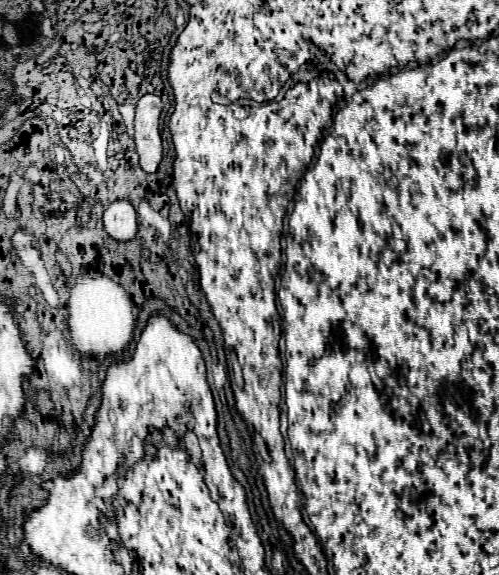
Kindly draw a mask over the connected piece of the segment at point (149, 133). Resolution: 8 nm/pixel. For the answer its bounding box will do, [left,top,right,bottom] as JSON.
[135,95,163,173]

